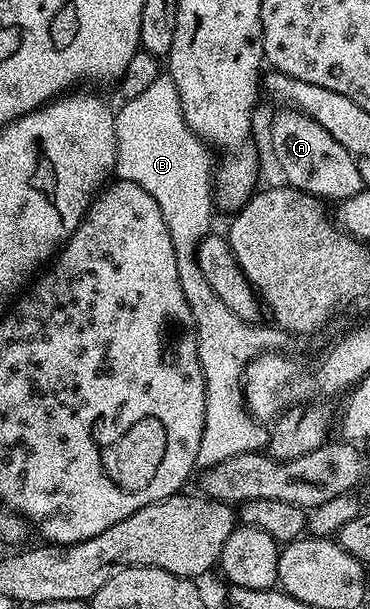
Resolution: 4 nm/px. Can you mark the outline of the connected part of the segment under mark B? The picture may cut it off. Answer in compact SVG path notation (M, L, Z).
M160 77L143 90L139 96L126 100L123 108L115 111L115 132L117 133L117 157L114 174L124 183L136 183L157 201L157 209L161 209L161 217L165 217L165 225L169 229L169 237L173 241L173 253L177 253L177 277L181 277L181 293L185 293L185 301L189 301L189 309L193 309L193 321L197 325L197 351L201 361L201 369L205 377L205 429L201 429L201 446L197 449L196 468L208 469L220 465L223 461L238 454L262 452L270 444L271 432L247 410L243 396L243 376L246 367L259 355L267 352L286 352L287 346L293 342L289 331L268 325L261 327L258 322L250 323L237 317L213 293L212 286L201 273L198 264L198 245L207 235L212 234L211 214L217 211L217 200L213 194L213 151L202 139L196 137L193 129L185 121L181 111L181 101L177 93L177 85L169 77Z

